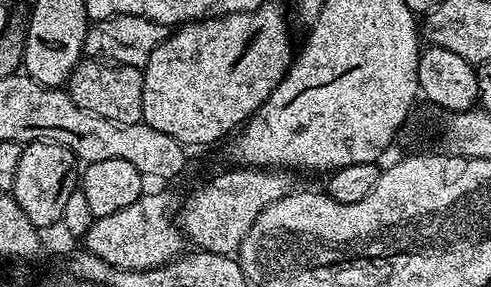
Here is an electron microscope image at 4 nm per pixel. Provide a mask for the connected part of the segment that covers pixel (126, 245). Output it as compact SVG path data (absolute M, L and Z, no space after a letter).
M145 192L139 201L130 203L122 211L109 217L98 217L84 232L83 248L89 253L106 259L119 269L153 269L168 261L175 261L186 249L186 238L181 226L172 216L178 213L178 201L168 193Z

